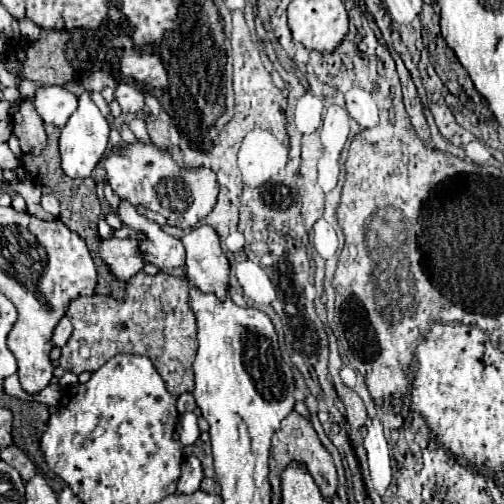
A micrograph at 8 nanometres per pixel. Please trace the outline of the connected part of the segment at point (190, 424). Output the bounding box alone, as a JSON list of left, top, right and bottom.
[177,412,199,446]

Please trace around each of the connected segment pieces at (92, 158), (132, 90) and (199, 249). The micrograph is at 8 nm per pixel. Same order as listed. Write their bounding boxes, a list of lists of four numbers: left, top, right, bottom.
[[59,91,109,178],[115,82,145,114],[183,228,229,300]]

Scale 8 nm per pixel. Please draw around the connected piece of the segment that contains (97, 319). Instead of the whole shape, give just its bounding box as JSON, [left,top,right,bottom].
[59,272,197,396]

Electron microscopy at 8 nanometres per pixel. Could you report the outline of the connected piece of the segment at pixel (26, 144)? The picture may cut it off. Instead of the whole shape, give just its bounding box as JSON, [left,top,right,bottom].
[13,100,45,154]

